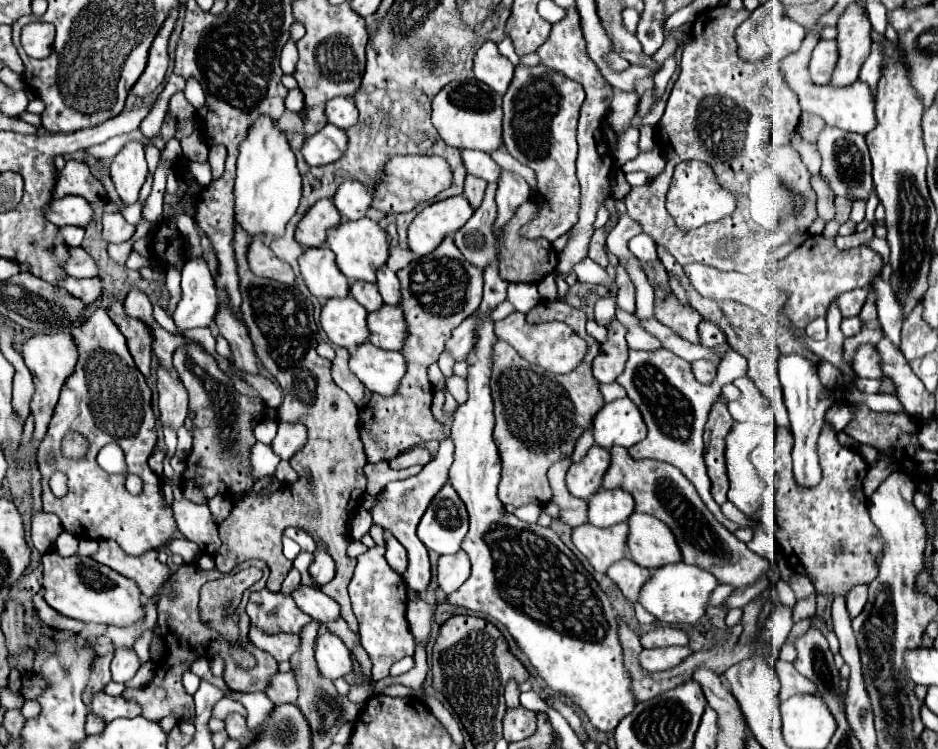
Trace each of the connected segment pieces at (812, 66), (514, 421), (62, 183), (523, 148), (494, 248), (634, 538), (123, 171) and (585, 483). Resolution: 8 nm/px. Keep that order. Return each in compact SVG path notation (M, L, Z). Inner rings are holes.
M820 40L818 46L814 48L810 64L808 64L812 82L816 82L820 86L828 84L828 80L832 76L832 70L836 66L836 60L838 60L836 40Z
M542 300L526 314L526 321L529 324L552 322L552 320L560 320L568 324L574 330L574 334L586 338L588 344L588 354L584 362L580 362L580 366L568 374L550 376L540 366L528 364L528 360L520 360L520 356L508 342L498 340L494 344L490 388L492 388L494 416L496 416L494 442L500 450L500 460L502 460L502 480L498 488L498 496L502 504L514 504L514 506L548 504L552 498L552 490L546 478L548 468L560 458L564 458L560 448L566 448L566 454L572 454L578 436L604 404L602 394L598 390L598 382L592 376L592 358L598 354L600 344L584 330L586 314L560 300L552 300L552 302Z
M68 160L66 166L64 166L64 168L58 172L58 176L56 176L54 198L62 198L62 196L66 196L66 194L82 196L82 198L86 198L90 204L106 198L104 186L90 174L88 164L76 162L76 160Z
M518 64L514 78L508 86L508 92L504 94L504 144L508 152L522 164L530 166L536 174L536 190L534 200L538 204L538 216L524 224L520 230L524 238L538 240L546 238L548 242L554 242L556 238L564 236L578 220L578 206L580 206L580 186L576 178L576 126L580 118L580 106L584 102L584 88L578 82L572 82L570 78L564 78L564 74L556 74L554 70L548 70L546 66L524 66Z
M492 182L486 188L482 206L472 214L468 224L464 224L454 234L454 242L458 250L464 254L468 262L472 262L472 266L476 266L482 272L484 266L488 262L494 262L498 256L498 238L494 232L494 224L496 224L494 194L496 194L496 184Z
M634 512L628 518L628 554L632 562L654 570L670 562L680 562L680 550L670 528L650 514Z
M126 142L110 164L112 182L124 204L134 204L138 200L138 192L148 176L144 150L146 146L142 142Z
M596 444L590 446L588 454L580 462L568 468L566 486L570 494L582 500L588 500L588 496L598 492L602 476L608 466L610 466L610 452Z

